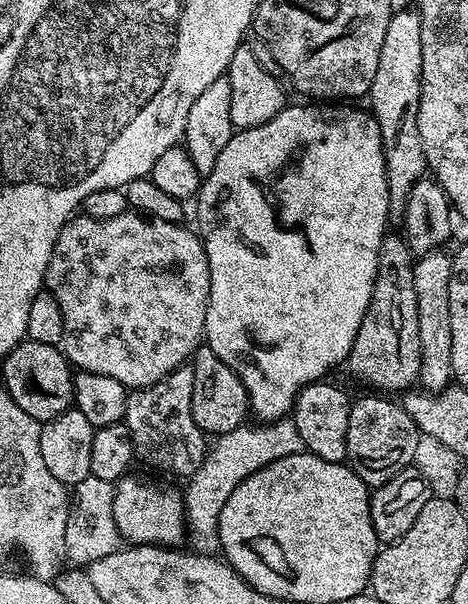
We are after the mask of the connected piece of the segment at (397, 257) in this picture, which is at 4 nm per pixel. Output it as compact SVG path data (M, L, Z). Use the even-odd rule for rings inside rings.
M387 233L380 241L380 249L378 250L378 268L376 269L376 281L372 289L372 301L368 305L368 309L364 313L364 321L360 321L360 329L356 333L356 341L352 341L352 349L348 360L348 368L362 383L367 383L367 388L373 389L378 393L394 393L390 391L405 392L407 389L413 388L418 382L418 374L420 373L420 325L416 317L416 289L412 285L412 273L414 272L415 256L410 254L410 246L398 233Z

